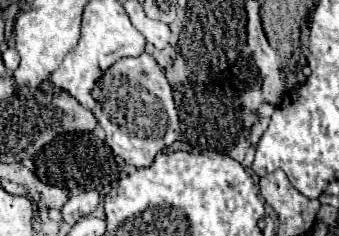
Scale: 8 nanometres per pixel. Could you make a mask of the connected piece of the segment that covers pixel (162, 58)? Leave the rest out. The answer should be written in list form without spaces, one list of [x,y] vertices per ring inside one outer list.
[[[146,45],[146,53],[148,55],[152,55],[154,59],[156,59],[156,63],[160,65],[160,67],[170,67],[173,64],[174,57],[176,57],[176,51],[172,49],[172,47],[166,47],[166,49],[162,49],[162,51],[158,51],[156,47],[152,47],[152,45]]]

